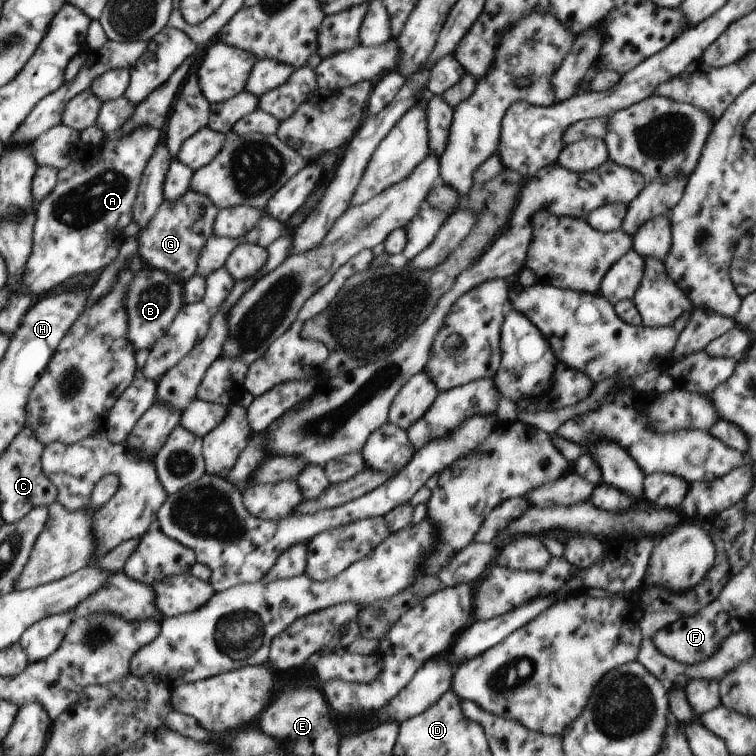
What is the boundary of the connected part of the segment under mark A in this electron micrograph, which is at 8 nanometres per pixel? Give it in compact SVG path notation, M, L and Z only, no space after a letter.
M142 126L132 130L128 136L116 140L103 140L102 150L92 154L85 161L74 159L57 175L57 184L51 194L44 198L35 209L33 244L26 266L24 266L24 290L34 299L40 294L50 294L56 286L78 274L98 272L107 268L113 261L120 246L125 242L124 230L133 221L133 207L138 196L139 186L148 160L154 154L154 148L163 140L162 130Z

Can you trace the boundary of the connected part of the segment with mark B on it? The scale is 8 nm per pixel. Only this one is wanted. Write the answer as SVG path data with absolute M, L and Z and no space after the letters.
M143 265L136 272L130 286L126 288L126 298L124 298L124 310L128 314L126 338L132 344L135 353L140 350L150 350L166 334L184 306L182 288L183 283L162 270L156 270L155 267Z

